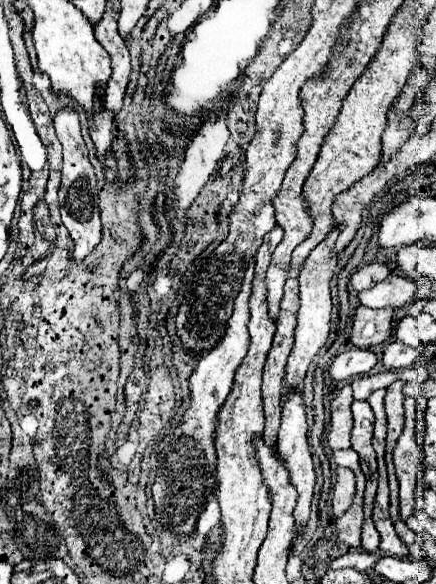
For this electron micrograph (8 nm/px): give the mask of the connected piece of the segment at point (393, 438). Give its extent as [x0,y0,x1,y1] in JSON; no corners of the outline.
[385,381,403,493]

